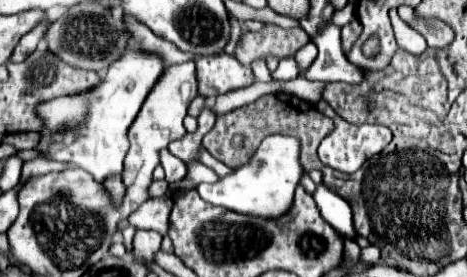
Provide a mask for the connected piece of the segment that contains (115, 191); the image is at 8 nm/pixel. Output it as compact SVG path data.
M111 176L111 178L105 182L105 188L109 190L113 204L123 202L123 198L125 198L125 186L123 186L121 176Z

